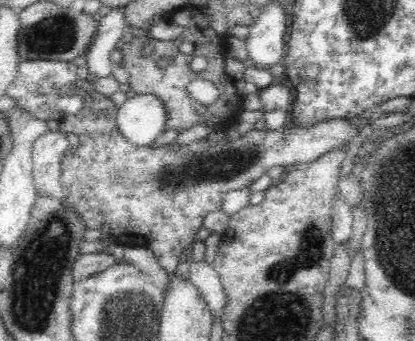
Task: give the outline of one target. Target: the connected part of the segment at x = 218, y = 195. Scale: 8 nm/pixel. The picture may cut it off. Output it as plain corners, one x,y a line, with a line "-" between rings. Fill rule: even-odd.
83,93
83,97
85,97
85,105
79,113
65,115
60,119
59,129
61,132
65,133
75,133
77,137
79,137
79,145
77,146
77,152
75,154
71,153
71,150
67,148
60,161
60,181
62,184
62,195
65,196
71,208
75,211
75,213
81,217
81,219
86,224
86,227
89,229
100,229
101,223
103,221
108,221
110,227
110,231
108,232
113,242
117,243
119,241
116,238
116,235
136,235
139,236
136,239
137,244
149,245
150,248
154,251
160,266
169,274
173,274
177,265
179,265
179,255
185,251
191,243
195,243
197,240
195,239
195,234
201,229
201,225
203,220
206,218
207,214
211,212
219,210
221,207
221,201
223,199
223,195
225,193
229,193
229,191
241,190
249,188
250,185
263,176
269,169
281,165
291,165
296,163
306,163
310,164
312,161
315,161
321,155
325,155
328,151
336,150
341,146
347,147
347,143
351,141
351,143
355,143
355,139
360,139
361,129
355,128
351,122
343,119
331,119
331,121
325,121
321,123
316,123
310,126
305,127
297,127
293,126
289,129
285,129
282,126
275,125
274,128
269,130
254,130
252,128
247,127
245,129
245,133
239,137
239,139
235,138
232,141
226,141
225,138
220,143
215,142
205,142
204,140
194,141
189,143
189,145
185,145
182,147
175,146
175,144
169,144
169,146
165,148
151,148
149,146
136,146
135,144
127,141
125,137
121,135
121,132
117,129
116,126
116,112
117,107
113,104
110,97
106,97
105,95
100,95
99,93

